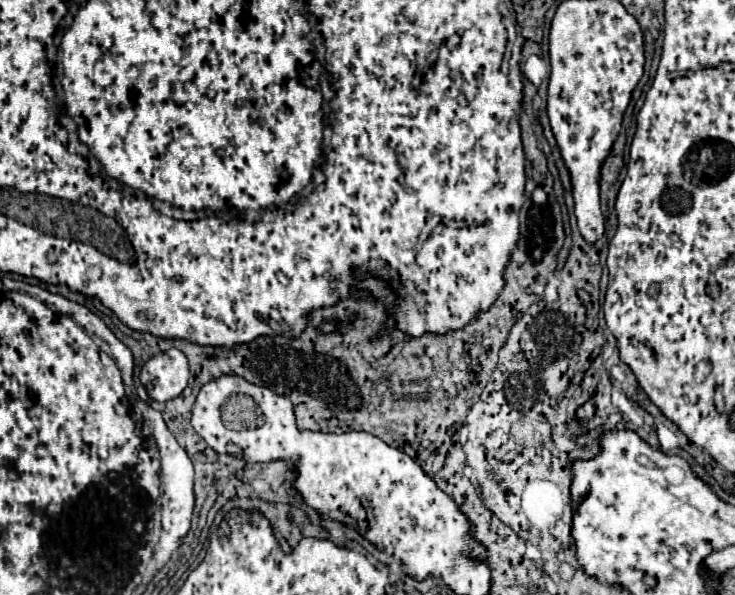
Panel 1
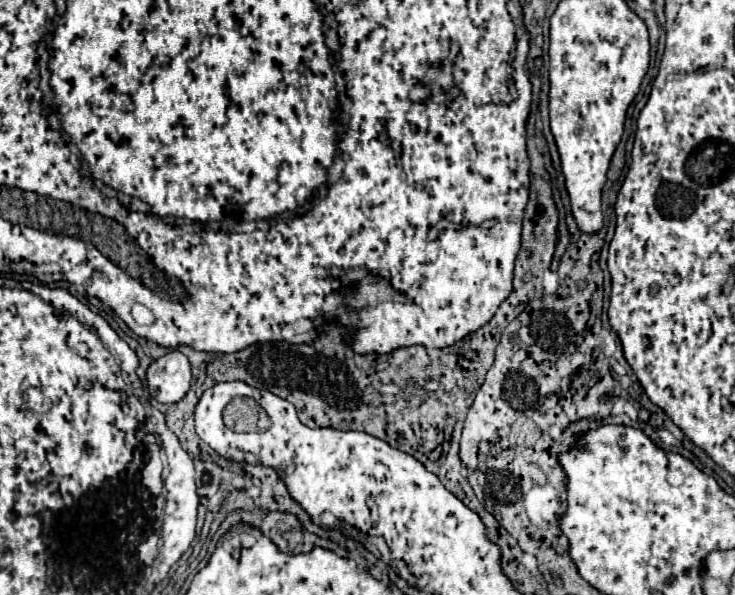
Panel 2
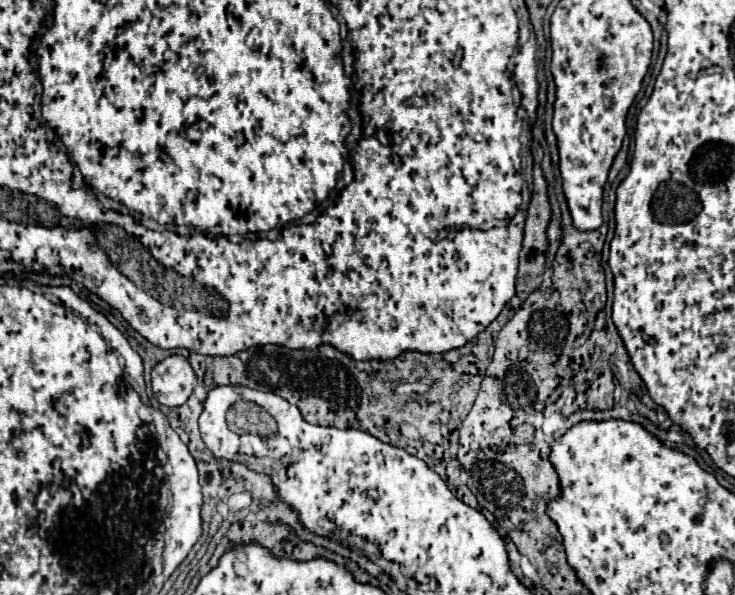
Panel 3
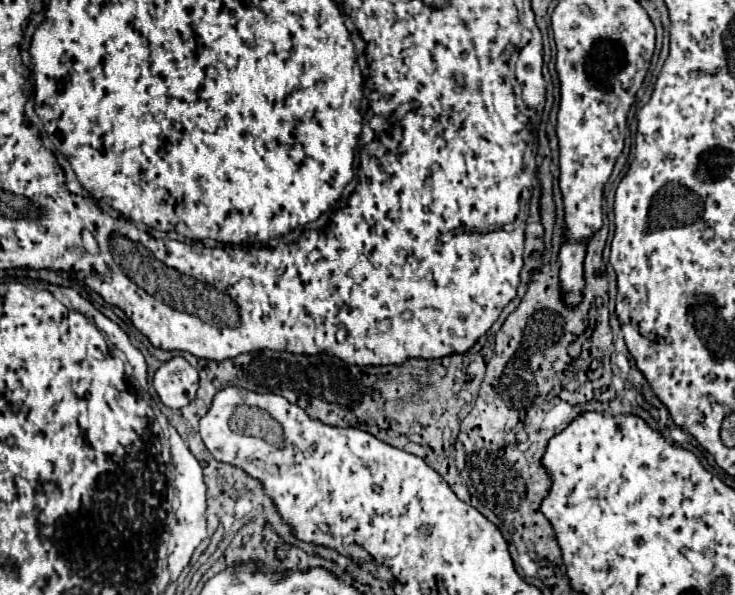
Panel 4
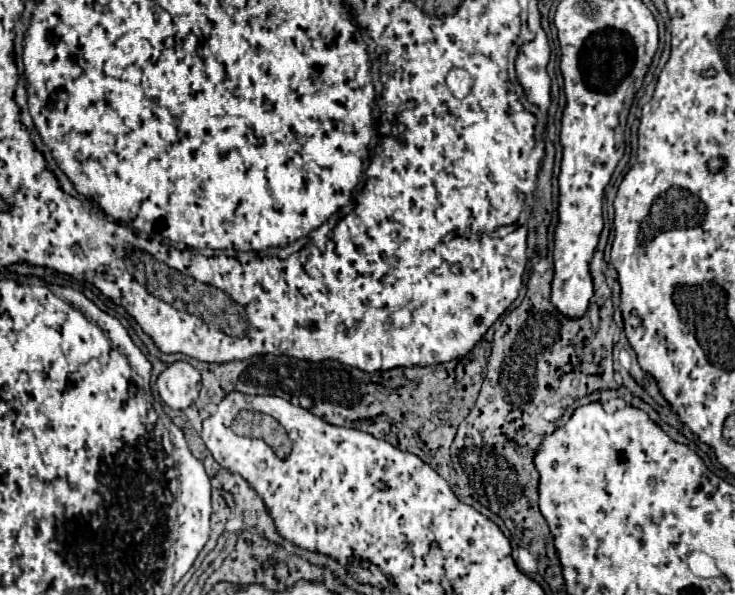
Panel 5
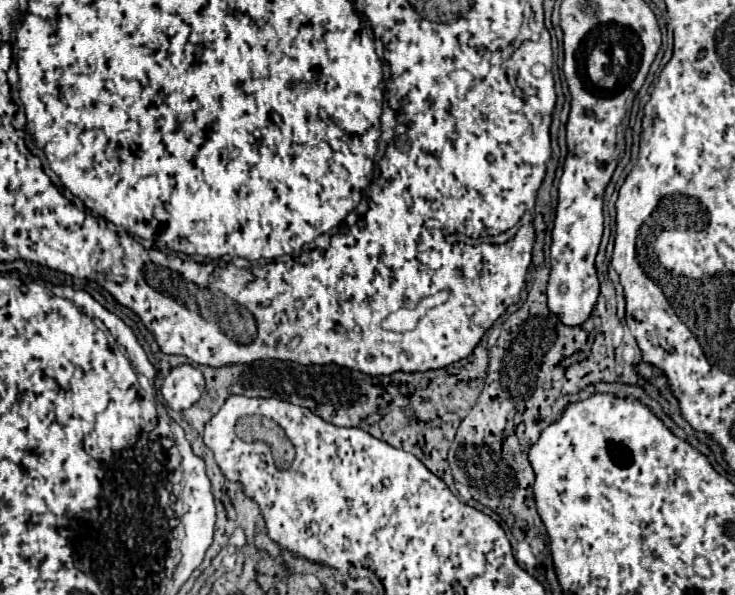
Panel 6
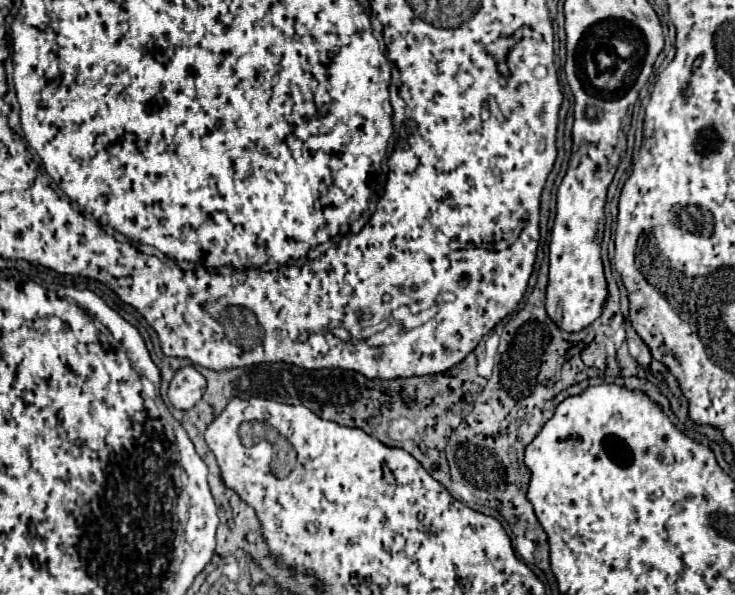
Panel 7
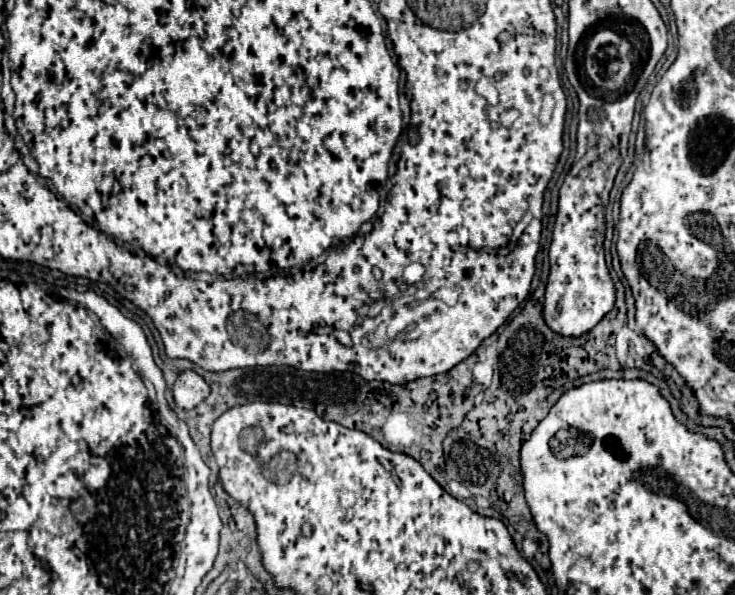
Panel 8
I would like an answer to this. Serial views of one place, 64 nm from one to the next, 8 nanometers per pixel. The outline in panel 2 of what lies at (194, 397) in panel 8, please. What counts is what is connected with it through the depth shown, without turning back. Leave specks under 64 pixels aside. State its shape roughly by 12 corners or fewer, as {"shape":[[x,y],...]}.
{"shape":[[180,350],[152,362],[150,396],[180,402],[192,384],[190,362]]}

